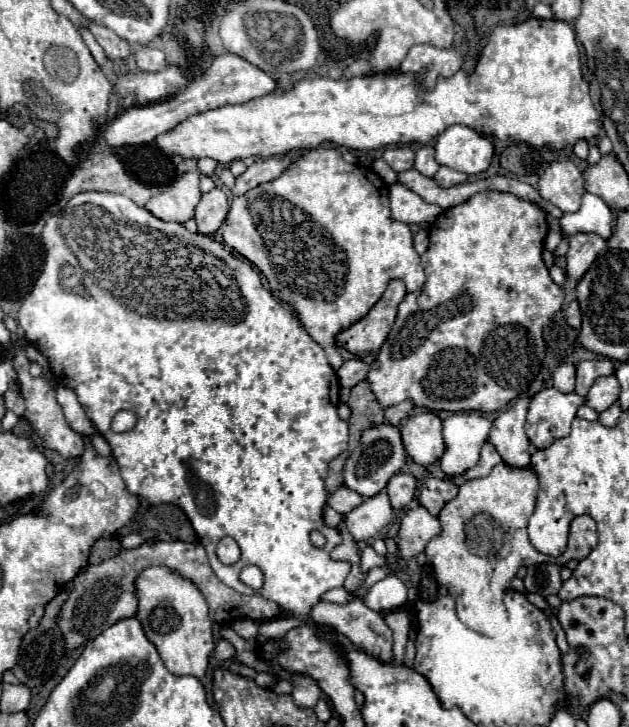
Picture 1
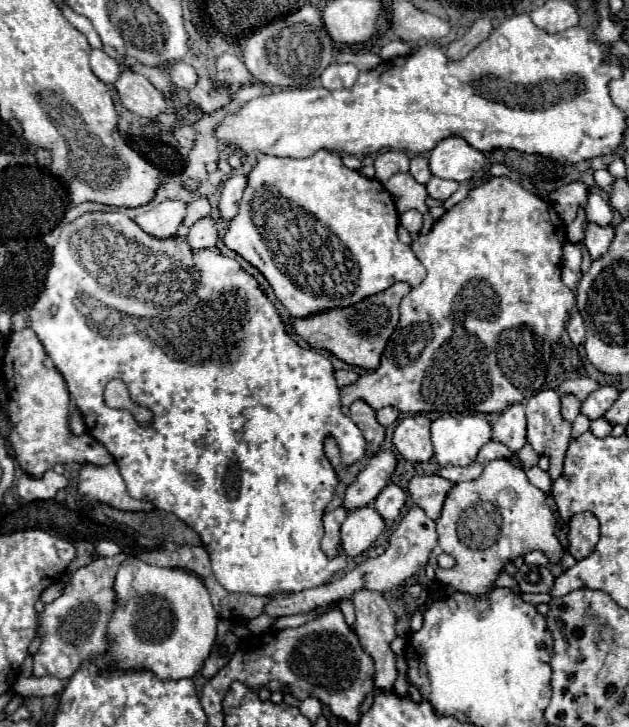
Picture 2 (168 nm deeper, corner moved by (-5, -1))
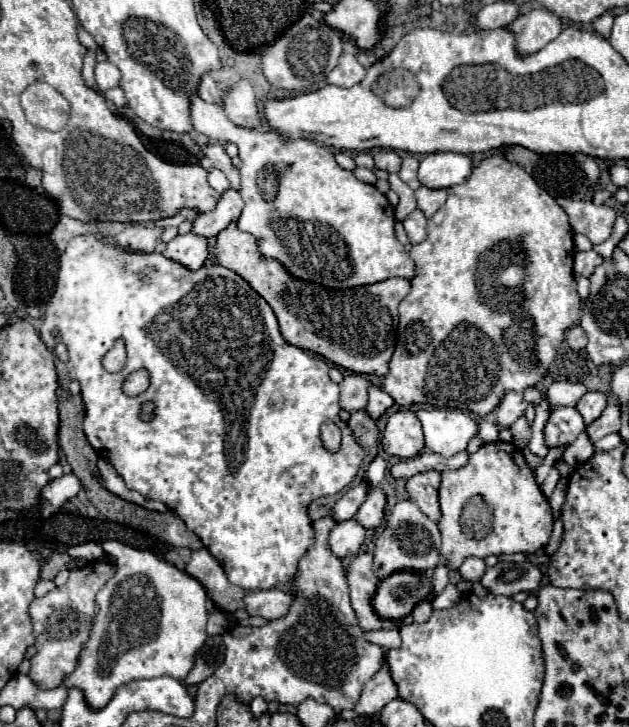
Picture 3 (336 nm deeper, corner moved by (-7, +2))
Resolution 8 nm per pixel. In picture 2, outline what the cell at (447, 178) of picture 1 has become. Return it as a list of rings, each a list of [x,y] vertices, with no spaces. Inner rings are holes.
[[[432,177],[426,183],[428,197],[432,197],[436,201],[446,201],[456,189],[458,189],[458,183],[456,181],[444,181],[444,179],[436,179],[436,177]]]

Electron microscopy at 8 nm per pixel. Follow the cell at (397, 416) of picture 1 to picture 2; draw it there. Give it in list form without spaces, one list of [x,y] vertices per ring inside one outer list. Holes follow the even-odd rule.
[[[382,407],[382,409],[376,411],[376,419],[378,419],[380,425],[388,427],[388,425],[398,421],[398,409],[396,407]]]

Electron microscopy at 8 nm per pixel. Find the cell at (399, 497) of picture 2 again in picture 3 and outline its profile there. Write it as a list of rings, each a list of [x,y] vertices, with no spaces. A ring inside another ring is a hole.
[[[374,488],[354,518],[364,528],[376,528],[384,518],[384,508],[386,508],[386,494],[380,488]]]

